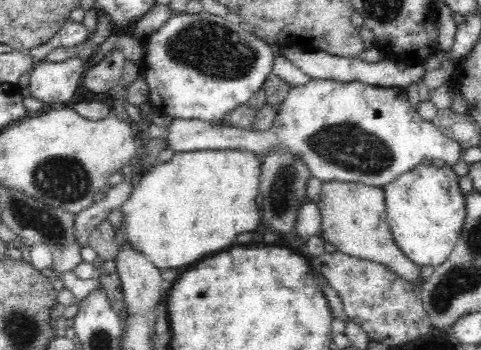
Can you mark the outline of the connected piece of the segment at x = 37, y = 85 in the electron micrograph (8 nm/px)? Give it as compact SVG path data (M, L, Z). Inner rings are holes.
M78 57L65 61L42 61L30 73L27 94L44 104L67 103L76 95L80 81L85 77L88 64Z

